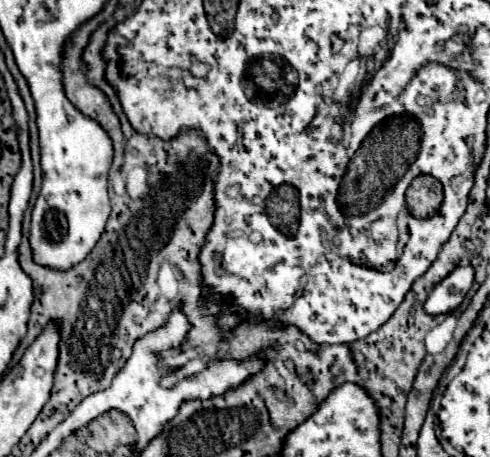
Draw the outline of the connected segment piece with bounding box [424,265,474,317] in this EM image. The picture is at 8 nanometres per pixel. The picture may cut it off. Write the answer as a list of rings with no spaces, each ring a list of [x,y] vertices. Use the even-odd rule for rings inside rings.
[[[470,265],[456,267],[444,281],[440,281],[440,285],[432,289],[432,293],[424,303],[424,311],[432,317],[452,313],[464,301],[468,289],[472,287],[472,281],[474,281],[474,269]]]

